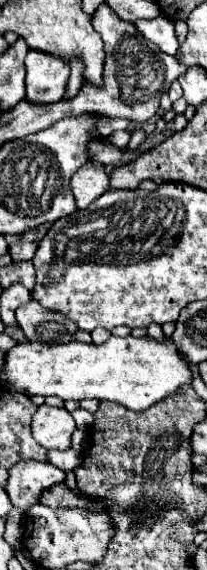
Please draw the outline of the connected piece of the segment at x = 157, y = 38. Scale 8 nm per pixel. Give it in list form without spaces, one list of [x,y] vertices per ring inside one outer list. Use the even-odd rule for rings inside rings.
[[[158,16],[154,20],[136,22],[136,28],[144,34],[144,38],[154,42],[162,52],[176,54],[178,40],[176,40],[176,34],[174,34],[174,22],[170,18]]]

